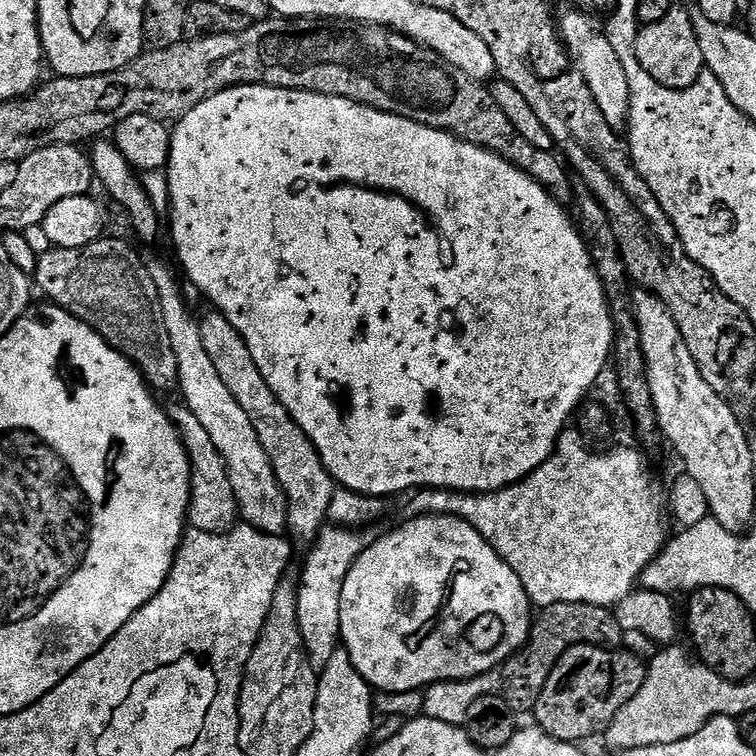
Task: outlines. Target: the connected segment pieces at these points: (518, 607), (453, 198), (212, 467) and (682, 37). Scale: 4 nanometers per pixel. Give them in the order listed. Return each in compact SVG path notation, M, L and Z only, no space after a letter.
M427 515L416 516L413 520L398 525L393 532L386 533L381 540L376 540L373 544L371 541L365 547L364 553L353 563L352 569L346 574L345 585L342 586L339 635L342 641L344 640L343 647L347 649L353 666L357 668L366 683L381 693L415 692L441 682L471 680L474 676L481 676L483 672L499 669L505 661L515 656L528 643L534 627L532 600L526 594L518 574L514 574L512 567L496 553L494 546L490 546L490 542L484 540L476 528L458 516Z
M241 84L238 88L227 88L224 92L214 94L203 100L194 110L190 110L190 114L175 121L171 134L172 157L168 160L166 175L170 217L172 216L172 244L176 247L176 256L180 259L189 282L212 303L209 305L215 311L226 317L230 326L238 330L238 334L242 334L244 345L250 350L250 358L254 358L254 366L258 366L262 378L266 378L266 386L274 390L276 401L291 414L297 426L308 435L322 462L341 489L348 489L358 495L383 498L391 498L390 496L396 496L399 492L408 492L411 488L424 487L428 487L428 490L469 494L500 492L519 480L525 480L531 472L538 470L538 466L542 466L551 458L560 436L569 427L568 419L571 418L572 411L585 403L584 395L595 386L596 379L604 372L604 367L607 364L609 367L610 357L614 352L616 330L612 326L612 312L608 308L604 287L598 278L579 227L570 215L569 209L567 212L560 205L563 203L549 189L543 188L533 176L529 176L520 168L515 168L498 154L451 136L449 132L422 126L418 122L389 112L379 112L377 108L346 98L317 92L295 92L289 88L268 88L264 84Z
M183 402L167 405L166 411L172 423L176 425L192 467L192 493L188 503L187 527L206 530L210 534L232 531L241 519L240 507L238 498L234 498L234 486L230 486L226 462L222 454L218 454L218 446L214 446L213 440L210 439L210 430L206 430L206 426L202 426L202 422L194 418L192 411Z
M674 6L666 14L666 18L643 25L639 29L637 60L642 64L642 70L646 70L646 74L664 88L683 90L705 75L706 69L701 47L698 46L693 17L692 12L688 13L686 9Z

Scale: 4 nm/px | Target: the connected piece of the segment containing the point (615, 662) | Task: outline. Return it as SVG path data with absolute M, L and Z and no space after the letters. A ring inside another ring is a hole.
M577 642L571 648L567 648L556 661L552 673L548 675L546 686L540 692L540 697L534 705L536 712L535 723L544 729L556 740L569 742L584 742L587 736L592 736L596 731L603 729L612 723L620 712L622 706L626 706L638 694L638 690L644 685L644 679L648 677L648 668L640 656L627 650L611 652L608 648L595 648L592 642Z

